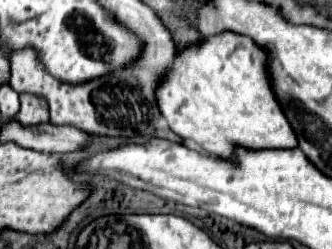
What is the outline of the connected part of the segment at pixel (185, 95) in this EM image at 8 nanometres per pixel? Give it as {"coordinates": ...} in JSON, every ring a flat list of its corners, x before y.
{"coordinates":[[224,32,218,36,206,38,202,44,188,46,174,58,174,68,168,78,158,86,158,106,162,116,168,120,172,132,176,132,184,140,192,140,210,156,234,160,236,148,252,148,252,150,284,150,296,148,298,140,284,118,280,102,272,92,272,80,268,72,268,58,262,48,252,38]]}

